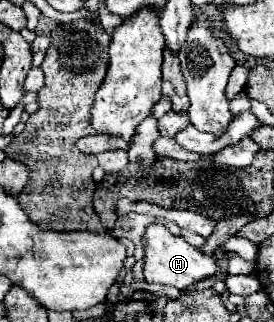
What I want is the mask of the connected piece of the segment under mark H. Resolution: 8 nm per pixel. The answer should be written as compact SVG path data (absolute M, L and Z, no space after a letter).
M148 224L144 238L146 238L144 278L150 284L158 282L158 284L168 284L168 286L176 286L178 290L184 290L190 284L200 282L200 280L204 280L216 272L216 258L198 252L184 238L170 234L170 230L164 224Z

